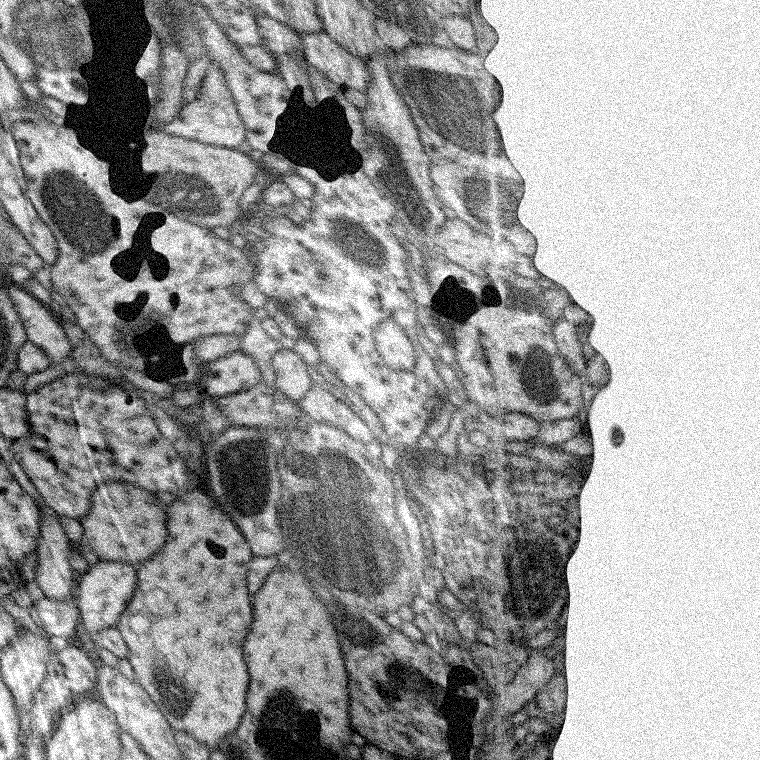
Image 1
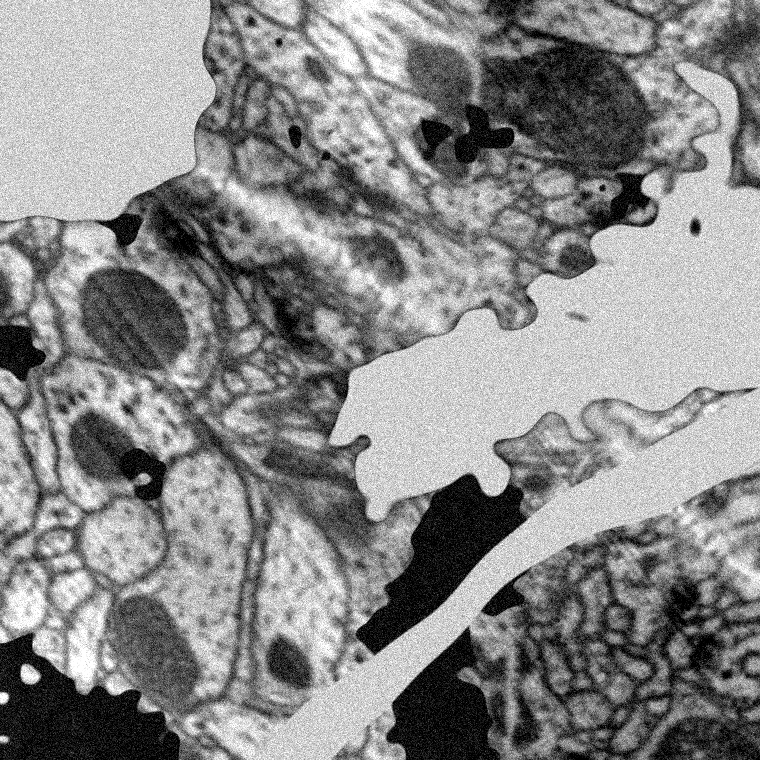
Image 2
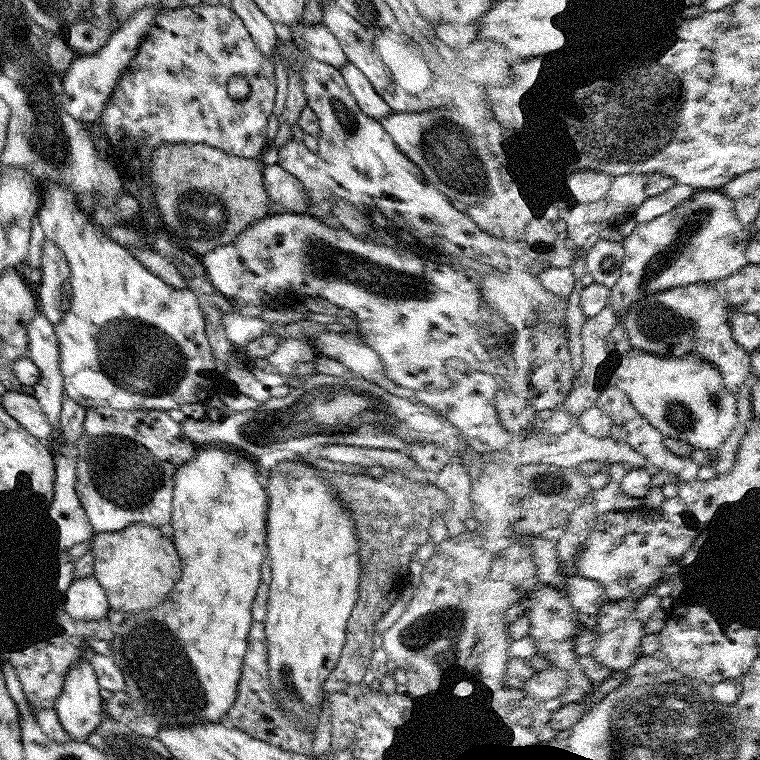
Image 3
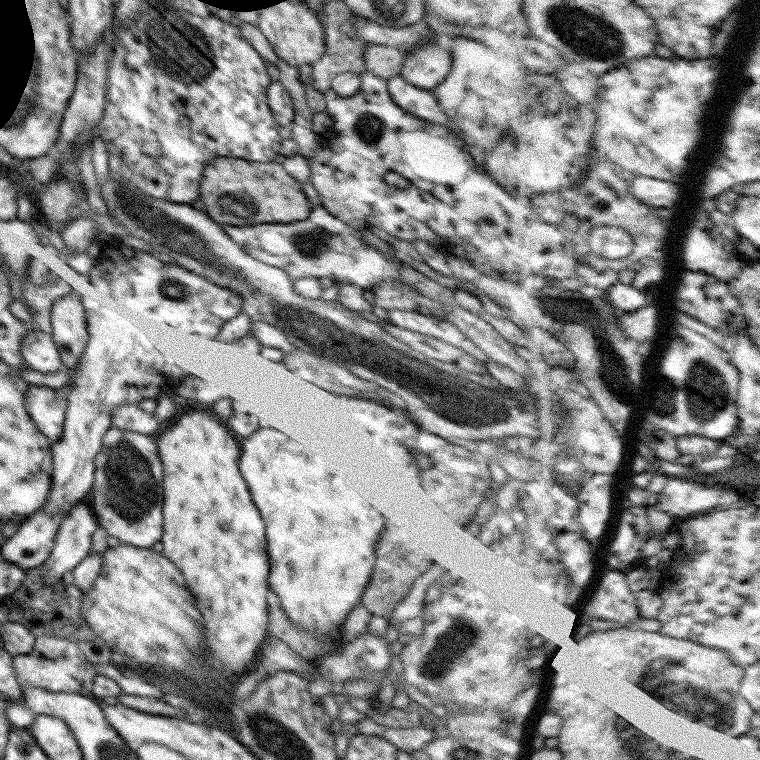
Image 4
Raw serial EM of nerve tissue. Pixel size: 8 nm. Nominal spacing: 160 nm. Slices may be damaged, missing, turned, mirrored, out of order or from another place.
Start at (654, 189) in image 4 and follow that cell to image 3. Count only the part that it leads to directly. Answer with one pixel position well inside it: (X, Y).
(594, 186)

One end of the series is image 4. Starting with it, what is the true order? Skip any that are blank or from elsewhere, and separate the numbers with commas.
4, 3, 2, 1

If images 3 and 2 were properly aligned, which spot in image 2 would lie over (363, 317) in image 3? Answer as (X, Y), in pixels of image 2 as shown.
(343, 295)

